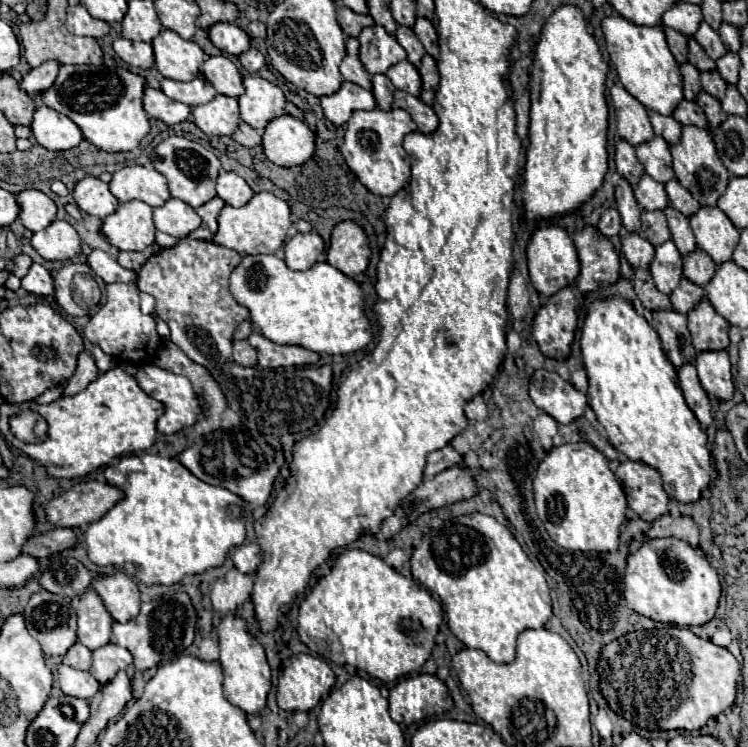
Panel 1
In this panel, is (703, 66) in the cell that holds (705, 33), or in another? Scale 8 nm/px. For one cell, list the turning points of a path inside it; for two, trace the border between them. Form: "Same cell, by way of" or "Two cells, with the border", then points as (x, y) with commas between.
Two cells, with the border (695, 37), (696, 42), (698, 42), (698, 44), (702, 46), (704, 52), (706, 52), (706, 54), (712, 60), (716, 61)

